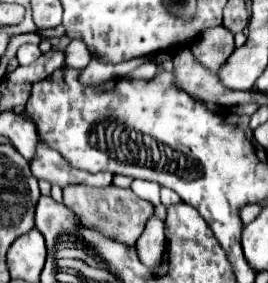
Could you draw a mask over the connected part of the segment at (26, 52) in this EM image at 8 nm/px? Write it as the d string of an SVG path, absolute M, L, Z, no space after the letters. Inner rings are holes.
M22 45L22 47L18 49L18 63L20 63L20 65L30 65L30 63L34 63L40 55L42 55L42 51L40 51L38 45Z

